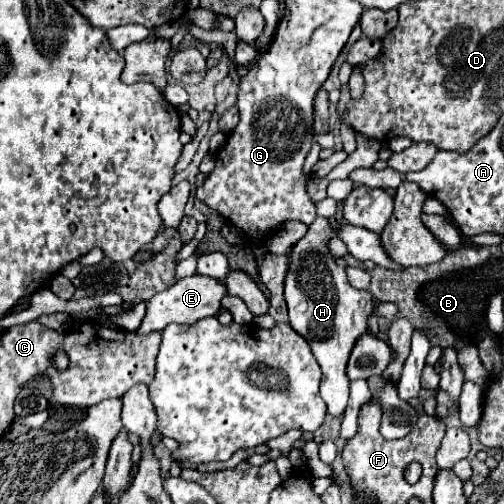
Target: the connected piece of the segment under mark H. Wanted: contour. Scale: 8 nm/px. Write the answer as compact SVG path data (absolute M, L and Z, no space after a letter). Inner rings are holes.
M316 218L308 232L290 248L290 266L284 278L284 298L290 326L306 338L322 368L320 396L328 406L328 414L342 416L350 394L346 362L356 340L364 334L364 330L368 330L374 300L368 290L356 290L348 284L344 258L334 258L330 252L332 238L336 238L336 226L328 218Z

